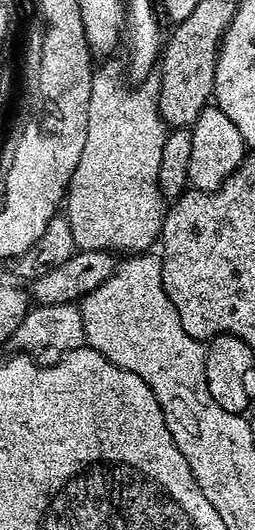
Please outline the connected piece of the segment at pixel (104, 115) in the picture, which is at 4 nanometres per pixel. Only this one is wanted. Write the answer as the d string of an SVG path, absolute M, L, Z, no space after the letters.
M104 60L104 62L95 67L92 72L92 87L90 88L90 112L88 113L88 123L86 124L86 145L82 148L82 156L78 156L78 168L74 168L74 176L70 180L70 184L68 185L68 192L66 195L66 207L68 206L68 210L66 210L66 217L68 222L70 223L70 229L74 234L74 240L76 241L77 247L81 250L107 250L109 252L121 252L120 250L132 250L128 252L148 252L153 249L157 245L158 235L160 232L160 224L166 213L165 203L162 201L162 197L160 194L159 186L158 186L158 166L161 163L161 155L162 155L162 146L164 144L164 139L166 135L166 127L164 125L164 121L160 119L160 103L158 101L160 96L160 88L159 85L155 81L150 82L151 80L141 81L138 86L134 87L131 90L130 87L127 86L126 83L123 82L123 74L120 72L120 66L116 62L108 62L112 60Z

